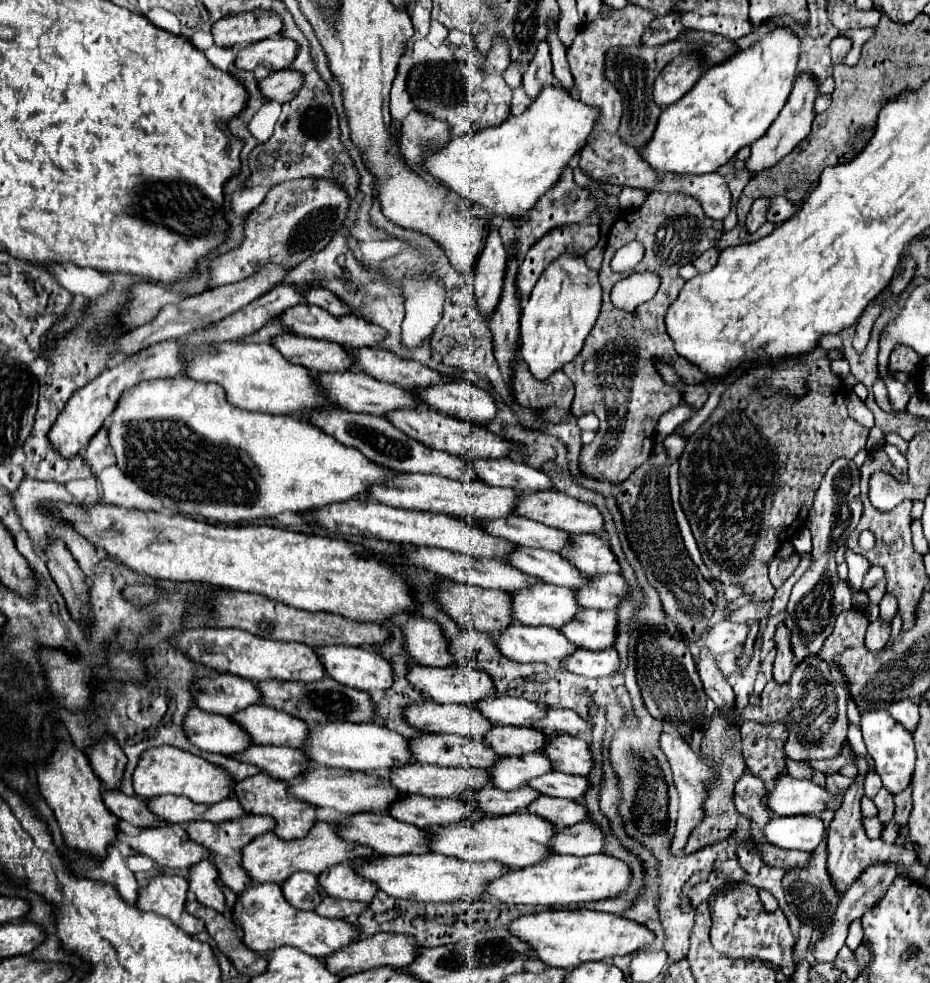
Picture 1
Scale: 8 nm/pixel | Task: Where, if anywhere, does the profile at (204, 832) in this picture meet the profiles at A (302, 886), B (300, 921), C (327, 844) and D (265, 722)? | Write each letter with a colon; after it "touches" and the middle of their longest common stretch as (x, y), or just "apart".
A: apart
B: touches (246, 889)
C: touches (242, 855)
D: apart

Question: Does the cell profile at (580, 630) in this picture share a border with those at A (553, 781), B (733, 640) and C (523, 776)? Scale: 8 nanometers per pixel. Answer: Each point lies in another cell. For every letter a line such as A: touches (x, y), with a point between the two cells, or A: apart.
A: apart
B: apart
C: apart

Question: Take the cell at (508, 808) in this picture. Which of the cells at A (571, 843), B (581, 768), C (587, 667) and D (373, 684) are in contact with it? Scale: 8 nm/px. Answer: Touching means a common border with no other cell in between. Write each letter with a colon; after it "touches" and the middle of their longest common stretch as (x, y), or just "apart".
A: apart
B: apart
C: apart
D: apart

